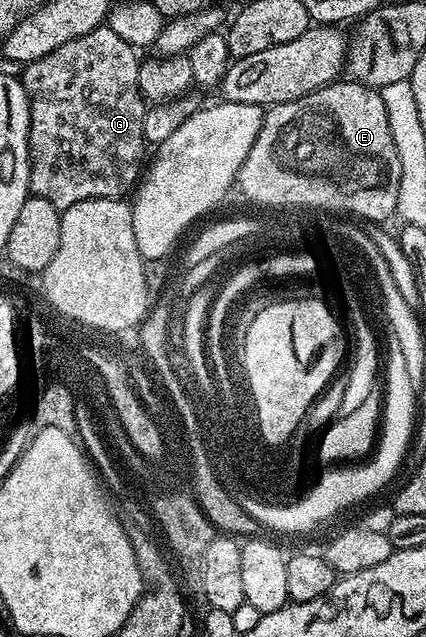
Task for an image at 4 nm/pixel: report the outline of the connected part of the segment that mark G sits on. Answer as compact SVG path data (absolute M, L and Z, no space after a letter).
M105 24L78 40L70 40L70 44L62 44L62 48L54 48L54 52L42 56L42 60L34 60L23 67L24 74L22 73L22 81L26 88L28 103L30 104L28 160L32 164L32 171L30 172L30 184L28 188L35 197L42 200L50 200L50 204L54 204L63 212L66 208L70 208L82 200L90 200L91 198L123 199L125 197L124 193L128 189L129 193L137 185L138 179L142 174L140 161L143 160L144 149L146 149L143 132L146 103L138 84L141 59L139 57L136 58L136 54L138 54L137 47L126 44L126 40L122 40L122 36L118 36L118 32L114 32Z

